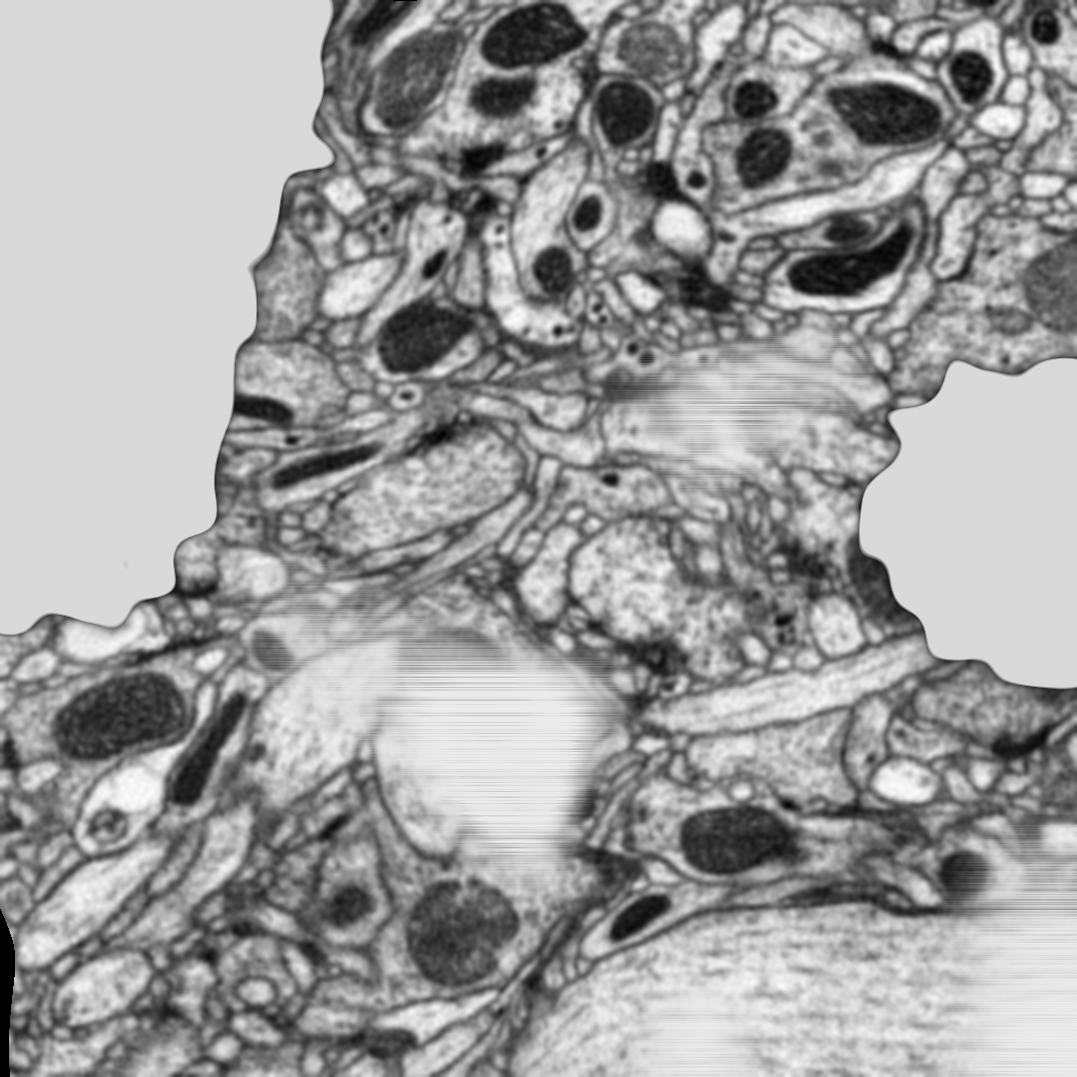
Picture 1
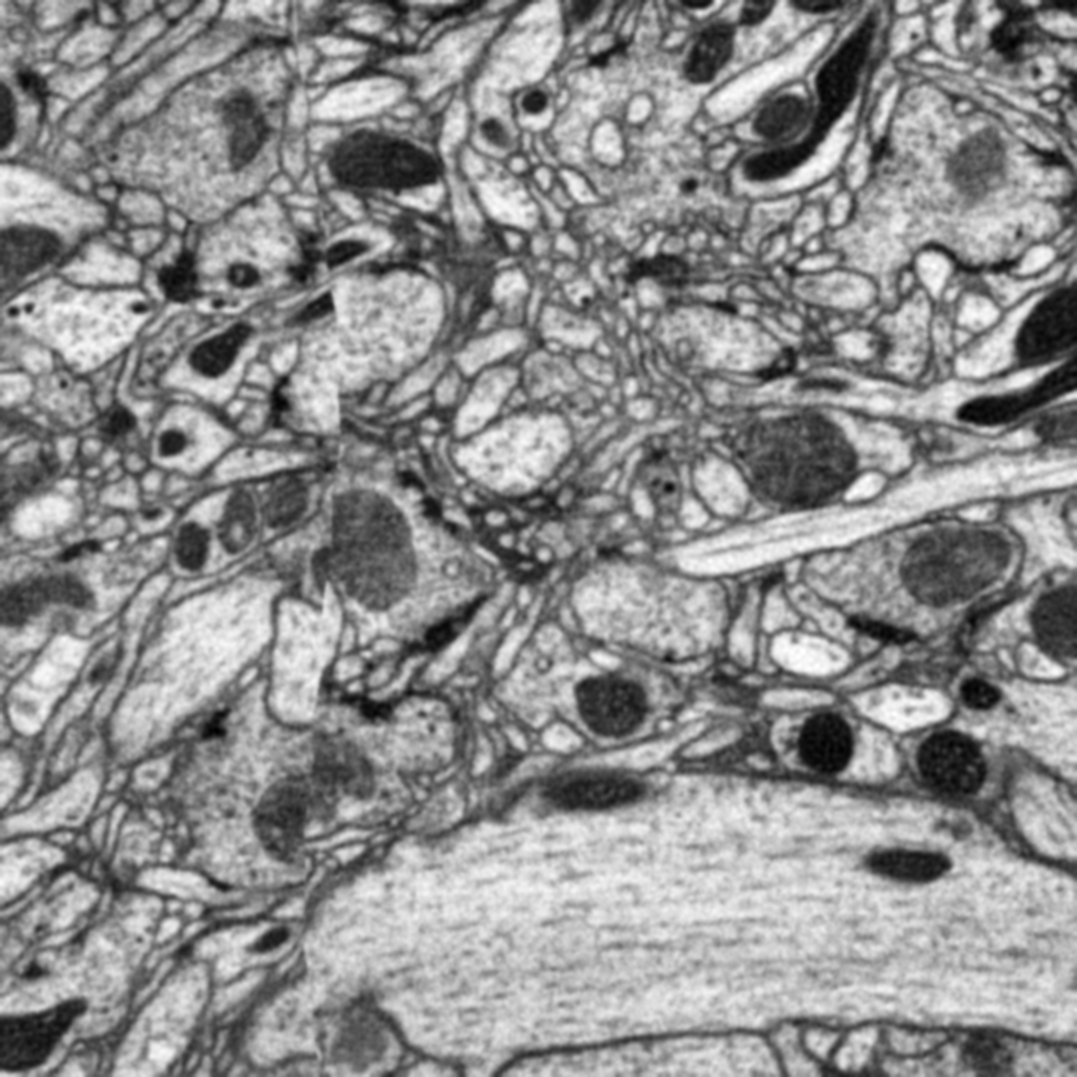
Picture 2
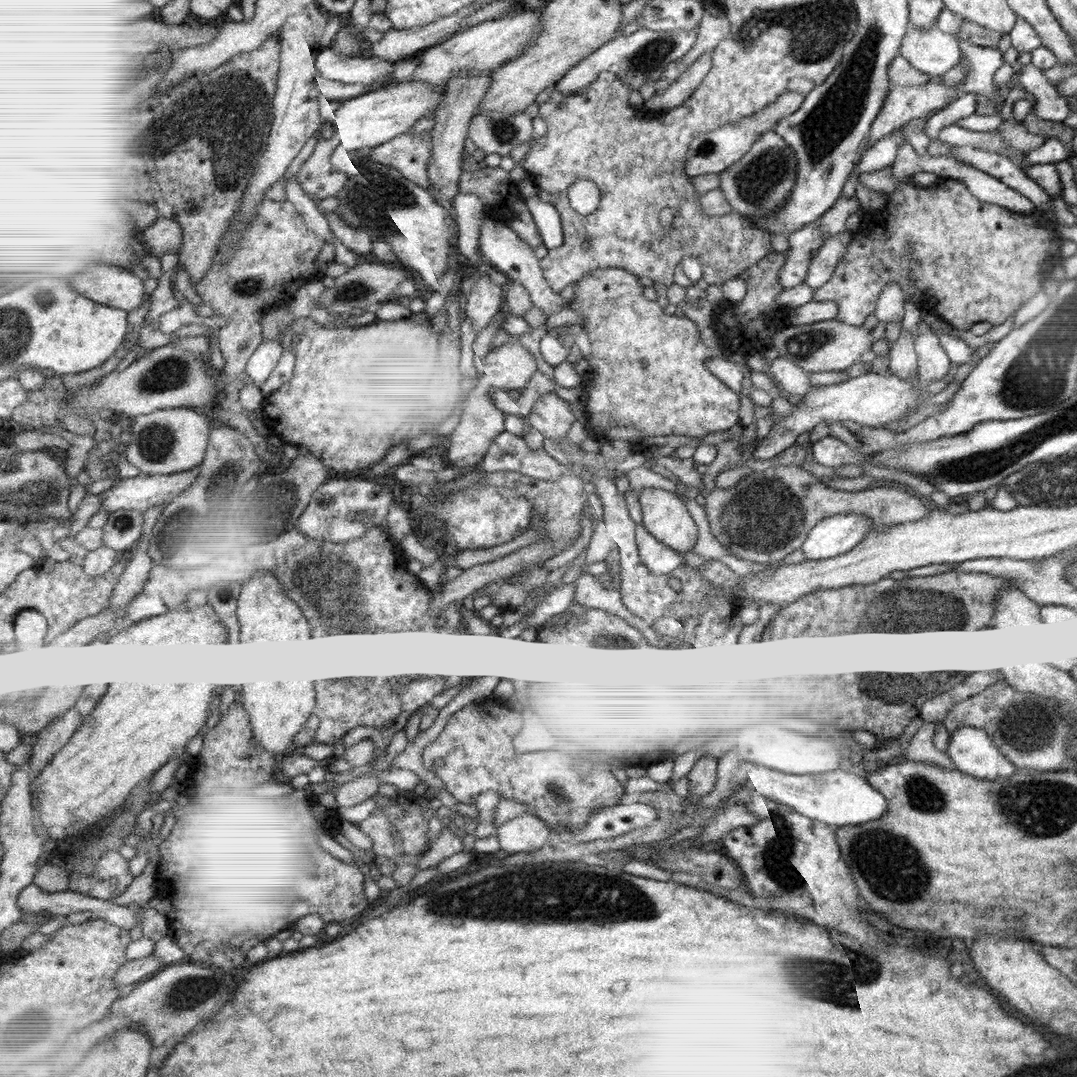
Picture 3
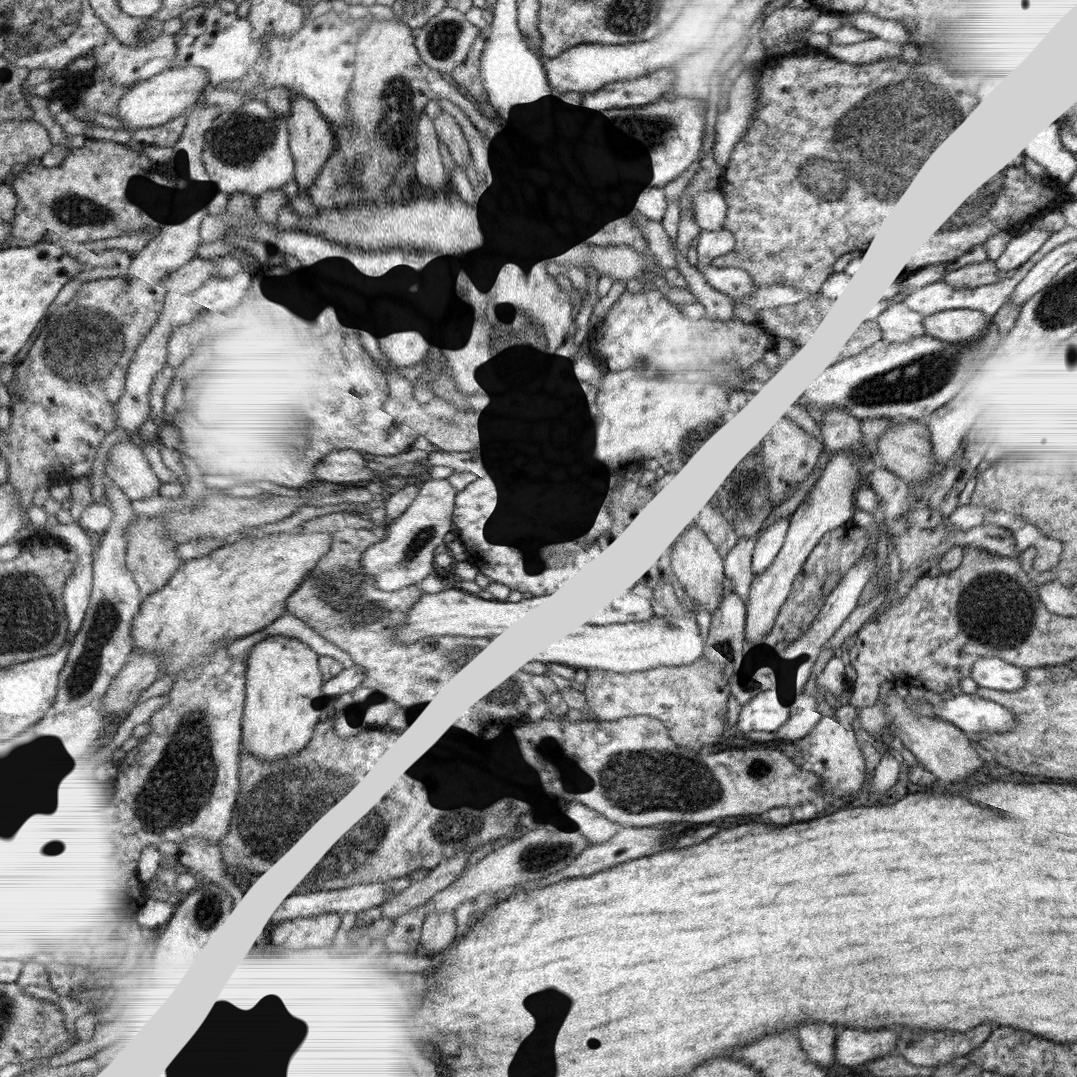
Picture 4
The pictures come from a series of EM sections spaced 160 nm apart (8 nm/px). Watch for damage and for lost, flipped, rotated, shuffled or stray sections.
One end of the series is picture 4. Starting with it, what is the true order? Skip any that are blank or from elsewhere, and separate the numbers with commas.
4, 1, 2, 3

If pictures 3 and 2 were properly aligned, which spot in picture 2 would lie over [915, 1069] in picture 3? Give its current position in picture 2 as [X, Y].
[980, 962]

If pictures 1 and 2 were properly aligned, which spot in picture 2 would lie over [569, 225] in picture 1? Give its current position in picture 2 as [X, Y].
[522, 107]

